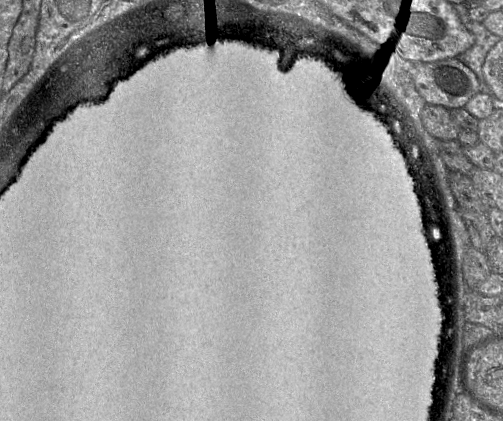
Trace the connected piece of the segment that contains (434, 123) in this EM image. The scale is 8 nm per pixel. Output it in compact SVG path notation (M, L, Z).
M426 105L421 113L425 129L441 140L457 140L462 128L455 122L451 111L439 105Z

